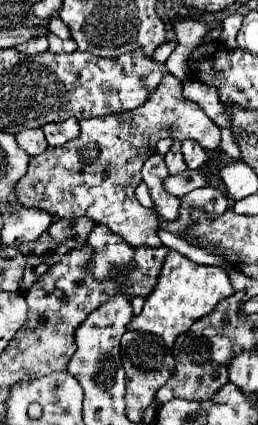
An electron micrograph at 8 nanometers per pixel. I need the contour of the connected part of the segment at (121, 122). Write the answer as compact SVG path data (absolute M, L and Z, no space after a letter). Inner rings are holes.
M166 74L162 78L160 88L140 108L136 108L132 112L118 112L116 116L100 116L100 118L80 120L80 136L78 138L74 138L62 146L56 146L56 148L48 146L44 154L30 158L28 172L16 184L16 196L20 200L20 204L24 204L26 208L44 208L44 212L48 212L54 218L86 216L86 218L94 220L96 224L108 226L112 232L120 234L134 248L140 248L140 246L160 248L162 242L158 238L158 230L160 230L158 216L152 208L144 208L134 196L134 190L142 180L140 168L142 168L144 160L148 160L148 156L152 156L156 152L156 142L160 138L178 138L178 140L192 138L208 150L218 150L218 146L220 146L218 124L214 124L198 108L196 102L190 102L182 96L182 82L172 74Z

